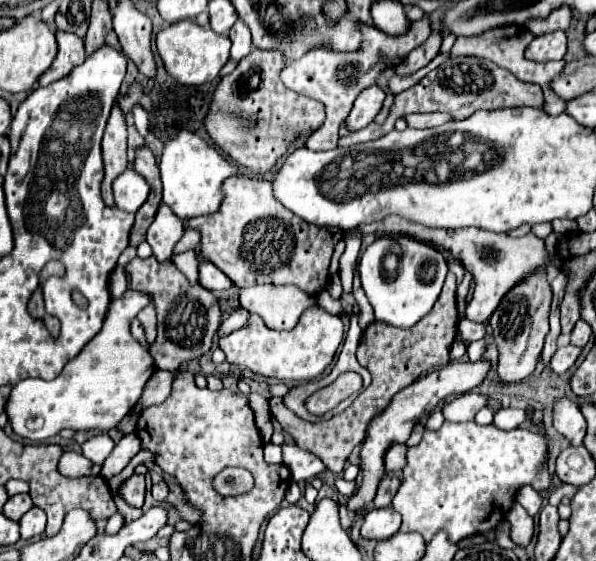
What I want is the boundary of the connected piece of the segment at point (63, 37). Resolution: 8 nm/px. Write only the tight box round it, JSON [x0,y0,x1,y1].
[40,27,86,87]

